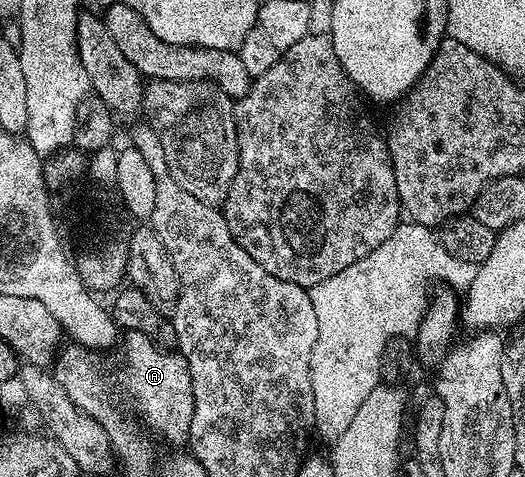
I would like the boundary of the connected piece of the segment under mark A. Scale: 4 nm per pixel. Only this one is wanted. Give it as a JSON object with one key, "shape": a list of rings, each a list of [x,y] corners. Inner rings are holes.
{"shape":[[[129,331],[123,339],[128,391],[145,425],[157,431],[168,443],[187,444],[190,421],[194,417],[194,387],[190,381],[188,362],[182,358],[179,350],[164,350],[146,333]]]}

